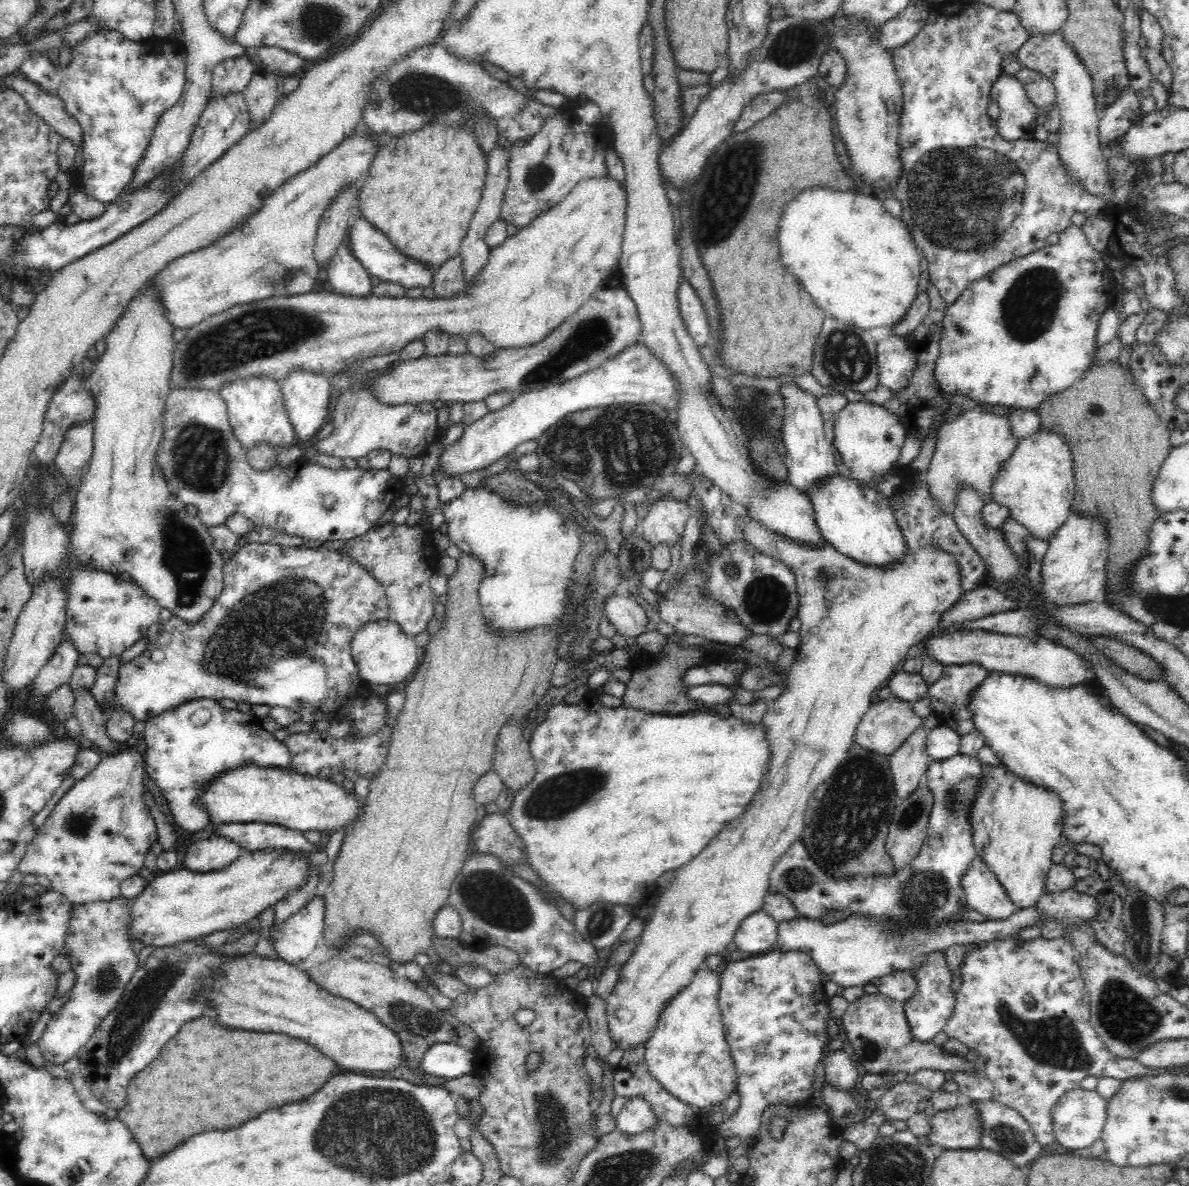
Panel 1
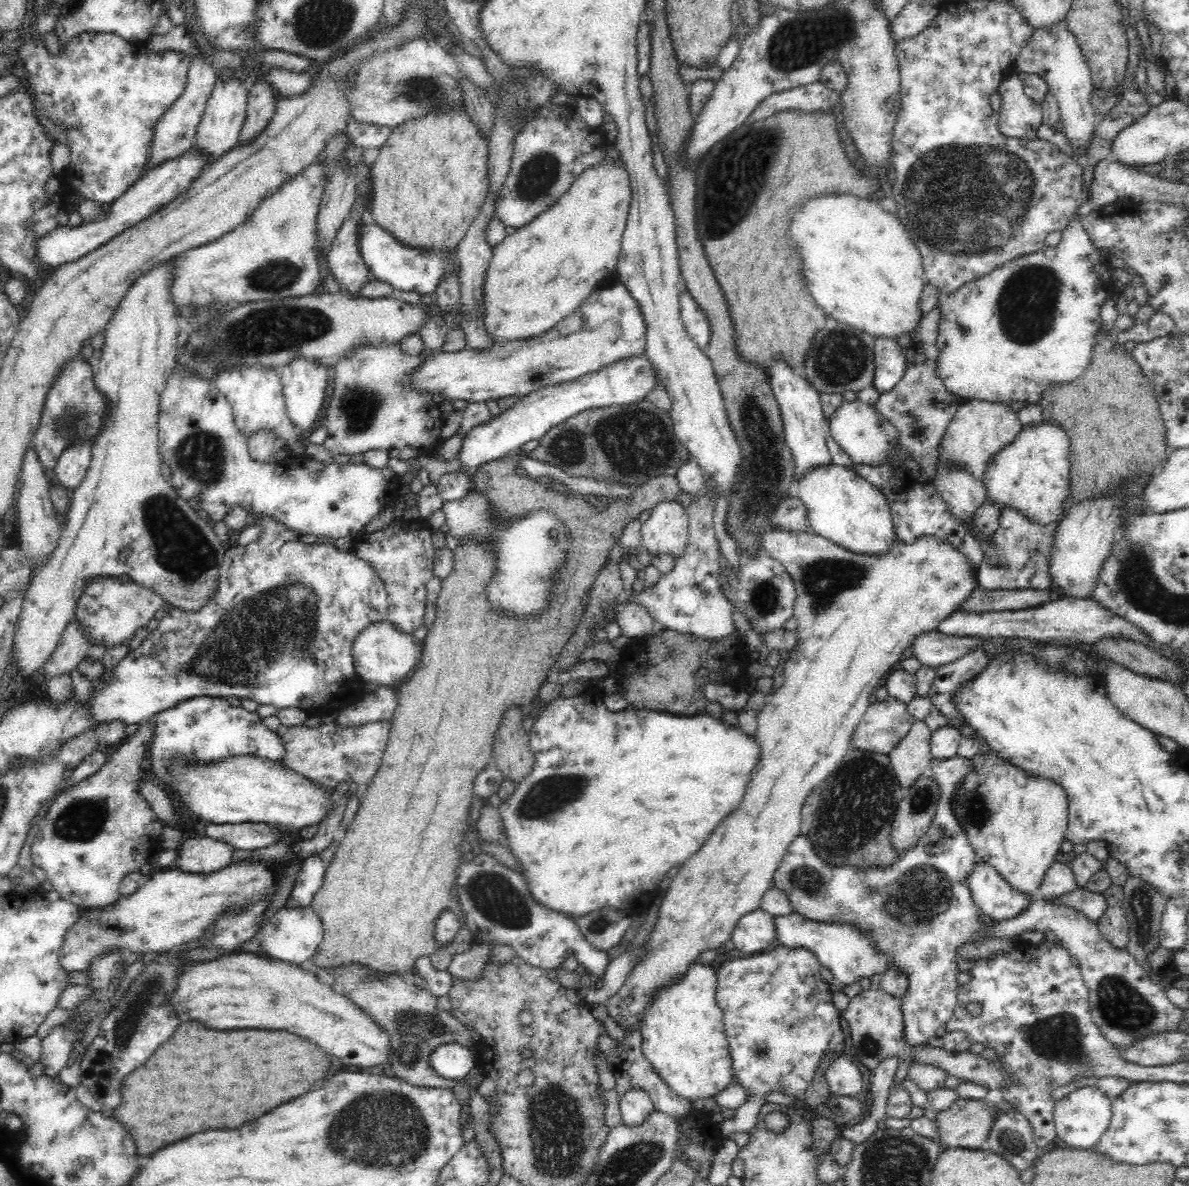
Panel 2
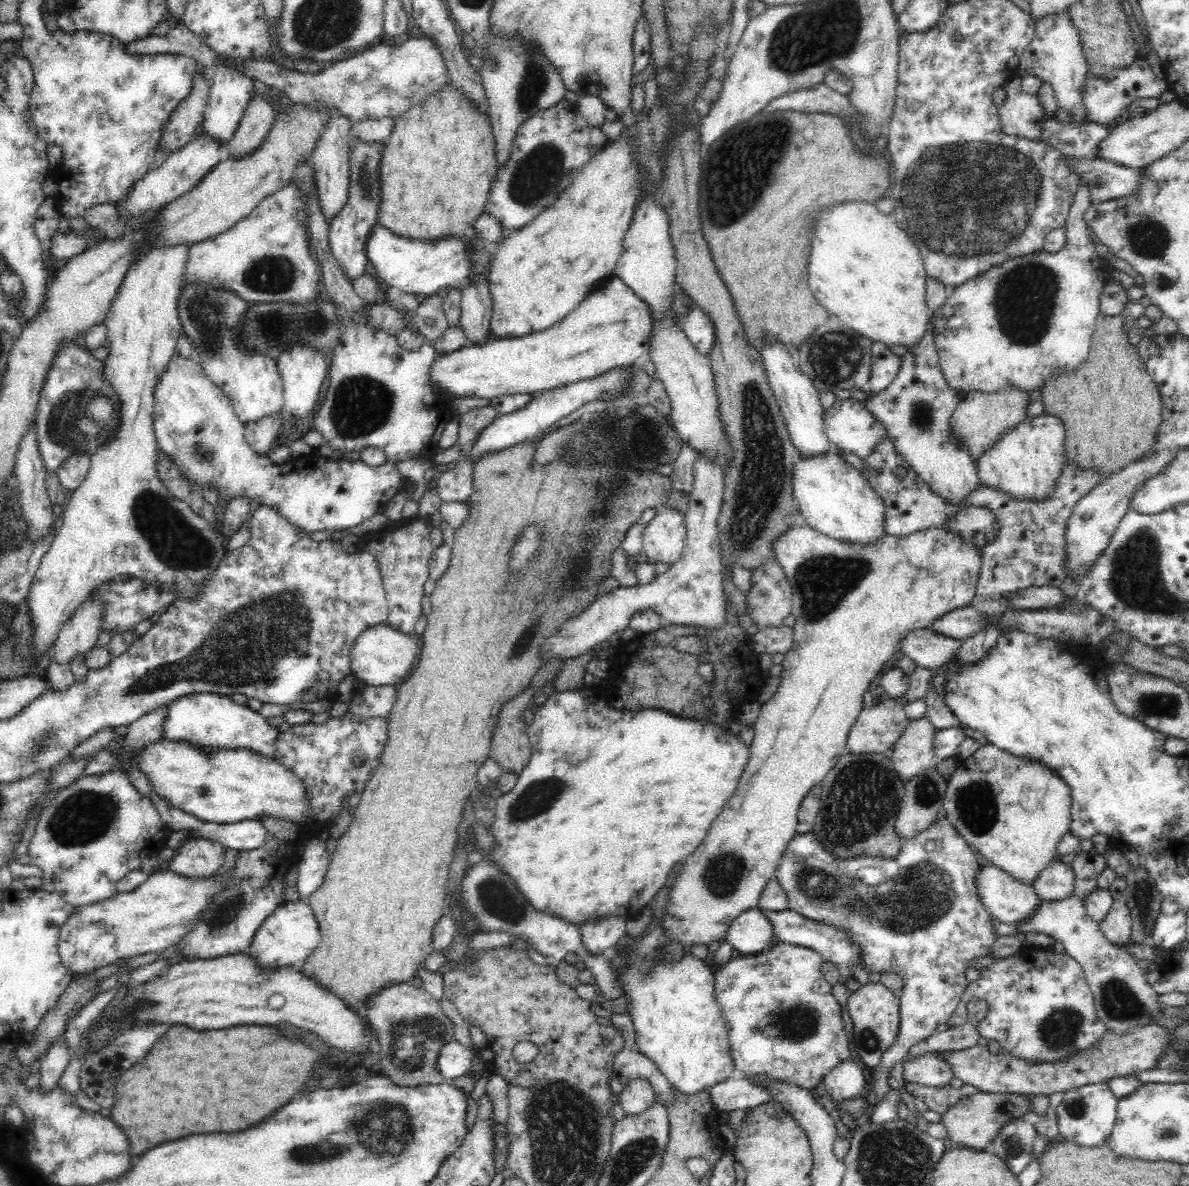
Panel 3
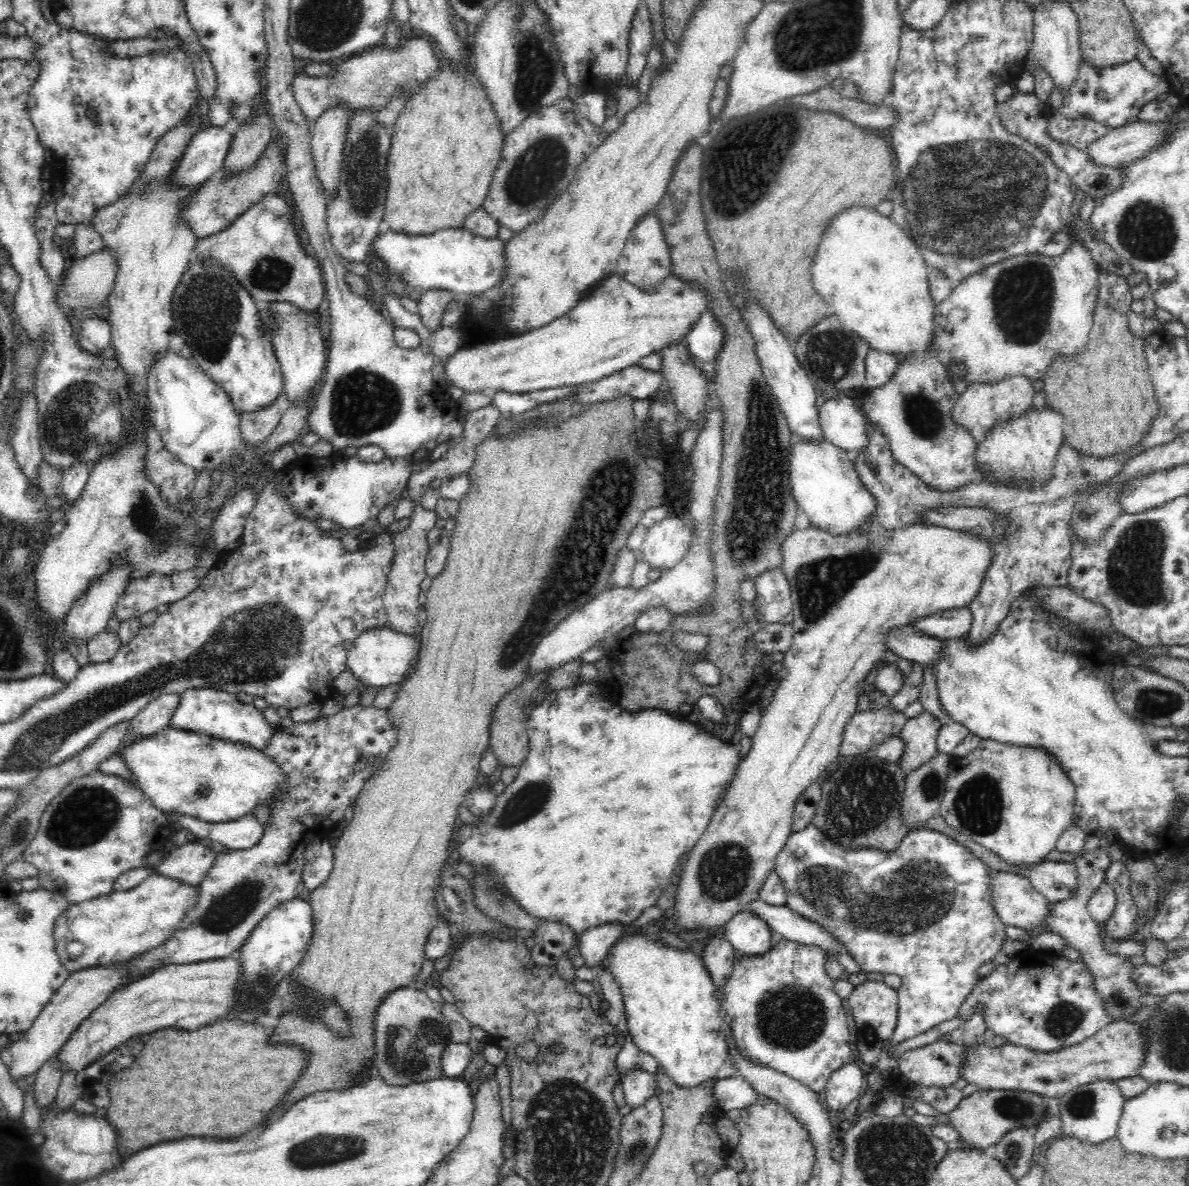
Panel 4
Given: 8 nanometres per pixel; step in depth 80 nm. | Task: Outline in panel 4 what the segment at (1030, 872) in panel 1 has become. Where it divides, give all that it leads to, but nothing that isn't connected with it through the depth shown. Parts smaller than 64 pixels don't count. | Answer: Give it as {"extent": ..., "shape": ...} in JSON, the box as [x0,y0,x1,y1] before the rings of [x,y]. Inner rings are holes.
{"extent":[939,739,1074,870],"shape":[[[981,739],[978,748],[966,757],[953,757],[951,769],[939,815],[954,831],[984,846],[988,852],[1018,869],[1030,870],[1046,861],[1046,856],[1056,848],[1060,836],[1073,825],[1074,784],[1044,749]]]}

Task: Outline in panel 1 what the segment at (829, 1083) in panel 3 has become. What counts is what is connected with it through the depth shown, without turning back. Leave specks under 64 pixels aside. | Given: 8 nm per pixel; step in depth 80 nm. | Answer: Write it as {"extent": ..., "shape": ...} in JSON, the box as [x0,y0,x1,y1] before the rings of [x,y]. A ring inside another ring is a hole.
{"extent":[820,1049,856,1090],"shape":[[[836,1049],[822,1052],[820,1062],[824,1064],[825,1080],[838,1090],[854,1090],[856,1068],[847,1050]]]}

